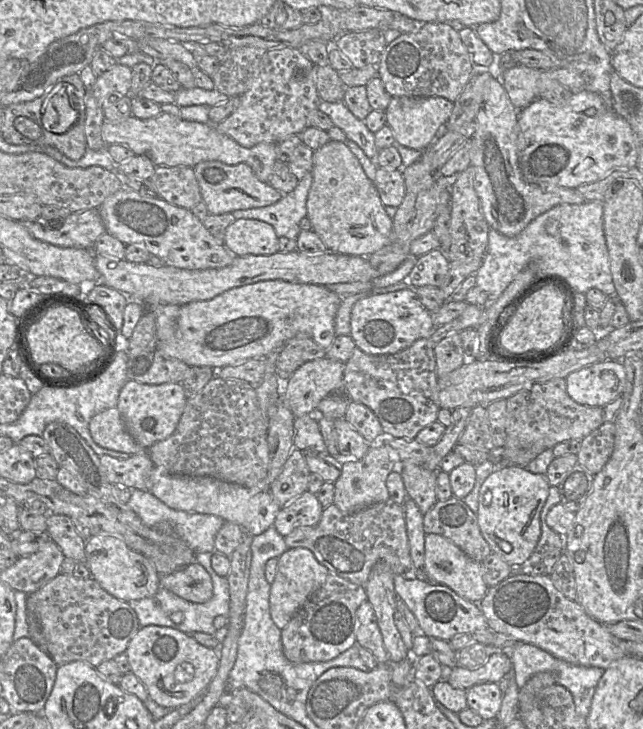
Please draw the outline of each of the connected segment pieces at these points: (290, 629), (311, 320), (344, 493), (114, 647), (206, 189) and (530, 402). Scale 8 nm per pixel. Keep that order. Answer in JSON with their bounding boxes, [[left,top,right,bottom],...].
[[281,574,367,663],[156,279,341,369],[333,442,400,514],[27,574,141,667],[193,161,283,214],[494,378,604,468]]

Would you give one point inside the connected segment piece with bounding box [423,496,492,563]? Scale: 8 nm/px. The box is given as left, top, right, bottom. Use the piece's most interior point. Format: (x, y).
(453, 519)

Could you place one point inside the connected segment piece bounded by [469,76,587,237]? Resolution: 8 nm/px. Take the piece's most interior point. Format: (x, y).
(509, 203)

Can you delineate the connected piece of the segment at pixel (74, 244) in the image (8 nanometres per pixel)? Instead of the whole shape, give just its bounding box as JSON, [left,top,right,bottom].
[18,209,106,249]

